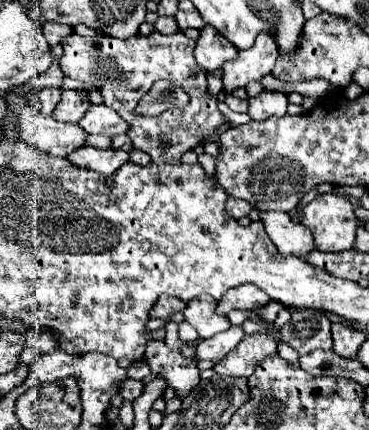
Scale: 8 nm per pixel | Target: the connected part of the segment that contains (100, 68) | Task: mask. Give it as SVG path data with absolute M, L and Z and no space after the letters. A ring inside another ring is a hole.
M151 32L149 36L131 36L127 40L97 36L85 38L79 34L69 34L61 40L63 56L61 56L61 72L69 78L79 80L83 86L91 84L103 96L103 104L113 108L127 124L127 136L131 138L133 148L139 148L151 156L153 164L179 164L181 156L195 146L201 146L207 138L211 138L227 118L217 108L217 98L209 96L209 86L205 78L205 70L195 62L193 48L195 40L187 38L183 32L163 36L159 32ZM157 80L175 80L189 94L191 102L185 110L167 110L159 114L159 118L141 118L135 114L135 106L149 92L153 82ZM159 138L167 138L169 146L161 148Z

